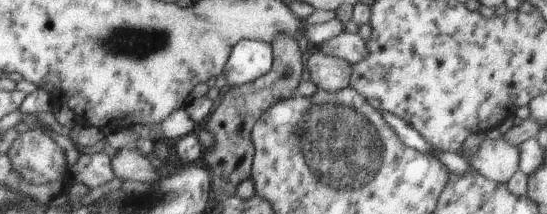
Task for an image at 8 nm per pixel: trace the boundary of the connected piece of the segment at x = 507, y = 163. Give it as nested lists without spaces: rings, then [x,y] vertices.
[[[504,138],[484,139],[476,152],[466,156],[472,168],[488,180],[508,183],[519,169],[520,150]]]

